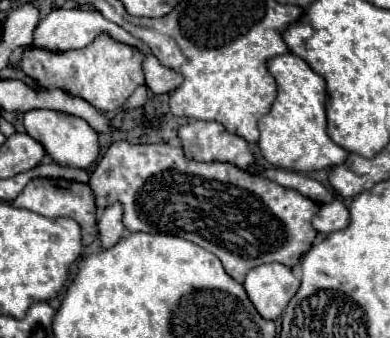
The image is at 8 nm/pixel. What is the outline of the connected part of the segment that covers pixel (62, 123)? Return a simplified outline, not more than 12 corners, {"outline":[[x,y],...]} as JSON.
{"outline":[[33,109],[27,133],[57,165],[89,171],[99,133],[79,117]]}

